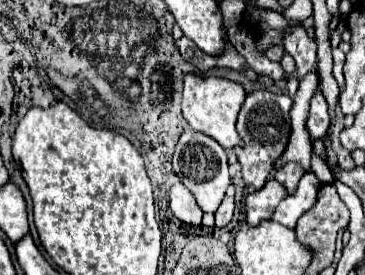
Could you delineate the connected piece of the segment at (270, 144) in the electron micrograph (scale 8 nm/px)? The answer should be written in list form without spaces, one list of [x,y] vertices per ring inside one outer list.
[[[264,89],[252,91],[246,97],[246,101],[242,103],[236,129],[238,129],[238,135],[244,145],[234,149],[234,153],[242,165],[244,181],[254,189],[264,187],[272,169],[276,167],[276,161],[282,157],[282,153],[286,149],[288,135],[290,135],[290,107],[292,107],[292,99],[288,95],[270,93]]]

